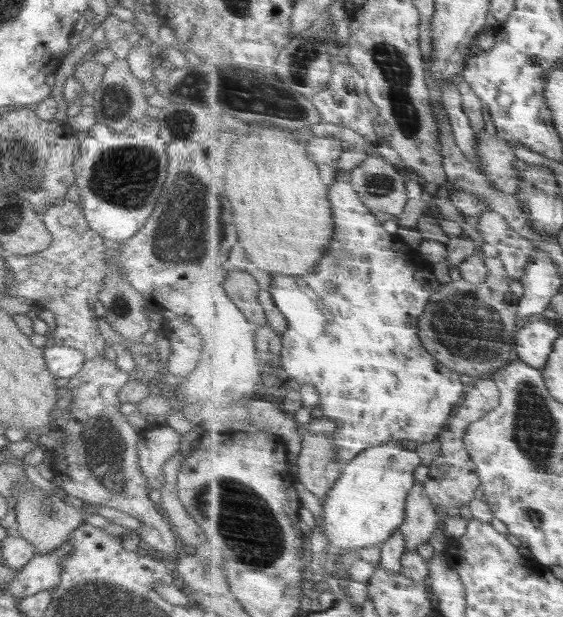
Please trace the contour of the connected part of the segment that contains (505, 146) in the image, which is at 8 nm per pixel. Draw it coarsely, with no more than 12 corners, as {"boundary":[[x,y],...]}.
{"boundary":[[481,131],[477,151],[494,187],[518,195],[524,173],[517,150]]}

